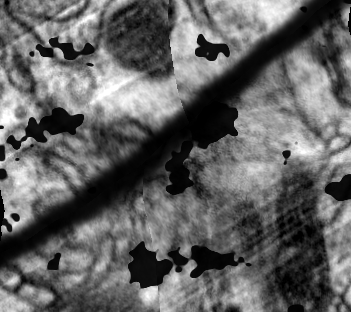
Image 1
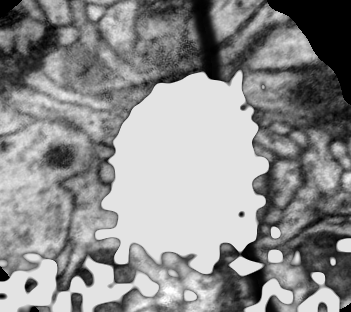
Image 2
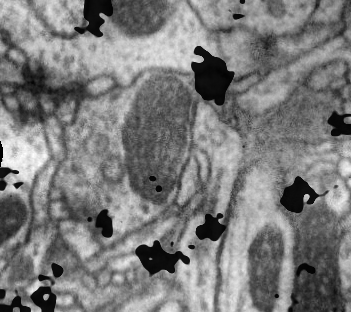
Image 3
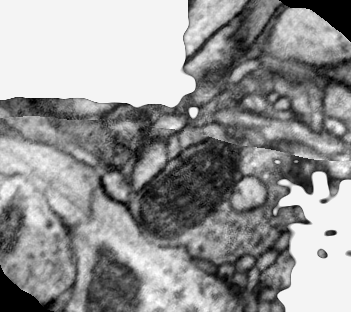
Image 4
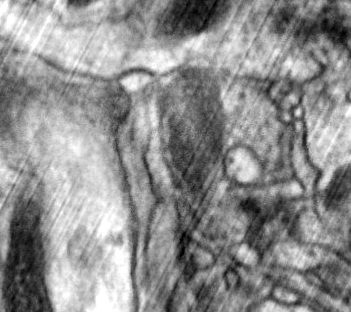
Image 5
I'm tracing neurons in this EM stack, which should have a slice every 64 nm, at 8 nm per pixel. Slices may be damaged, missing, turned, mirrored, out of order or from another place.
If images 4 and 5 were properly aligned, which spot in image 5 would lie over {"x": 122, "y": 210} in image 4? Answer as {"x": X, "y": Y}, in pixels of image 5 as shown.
{"x": 158, "y": 69}

